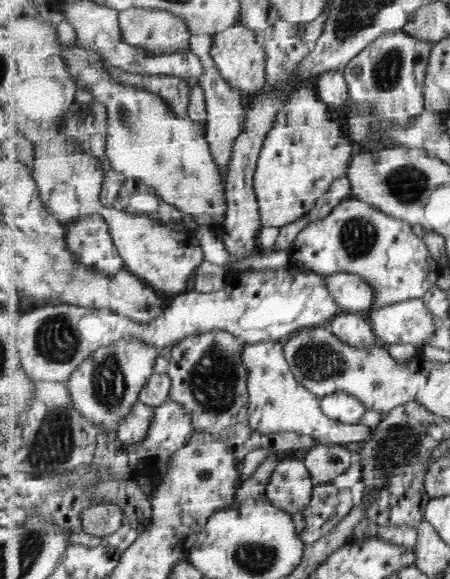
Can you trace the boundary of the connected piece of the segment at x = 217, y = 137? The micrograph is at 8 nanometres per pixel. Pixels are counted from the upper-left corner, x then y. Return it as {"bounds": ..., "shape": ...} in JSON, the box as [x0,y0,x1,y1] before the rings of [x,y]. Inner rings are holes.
{"bounds":[190,35,245,185],"shape":[[[211,35],[191,36],[190,49],[203,62],[203,74],[199,85],[204,90],[205,110],[207,112],[205,123],[206,139],[210,144],[211,154],[215,156],[215,162],[220,164],[220,173],[222,173],[222,180],[224,185],[226,185],[228,164],[233,158],[232,148],[237,137],[242,133],[242,118],[245,111],[243,110],[243,97],[241,97],[242,91],[229,85],[229,82],[221,75],[213,55],[211,55],[213,45],[214,37]]]}

